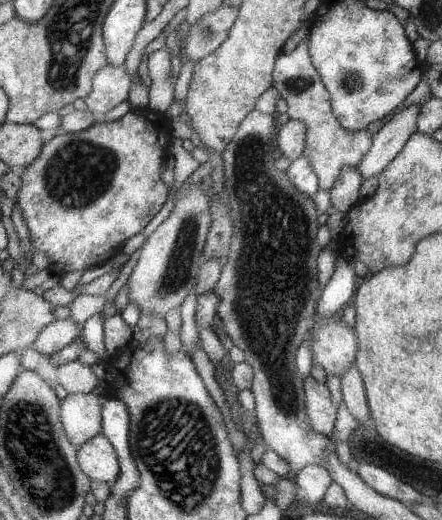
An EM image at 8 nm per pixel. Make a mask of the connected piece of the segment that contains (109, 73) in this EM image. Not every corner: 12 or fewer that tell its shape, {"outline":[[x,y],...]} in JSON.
{"outline":[[103,66],[84,98],[100,119],[127,100],[129,71]]}

